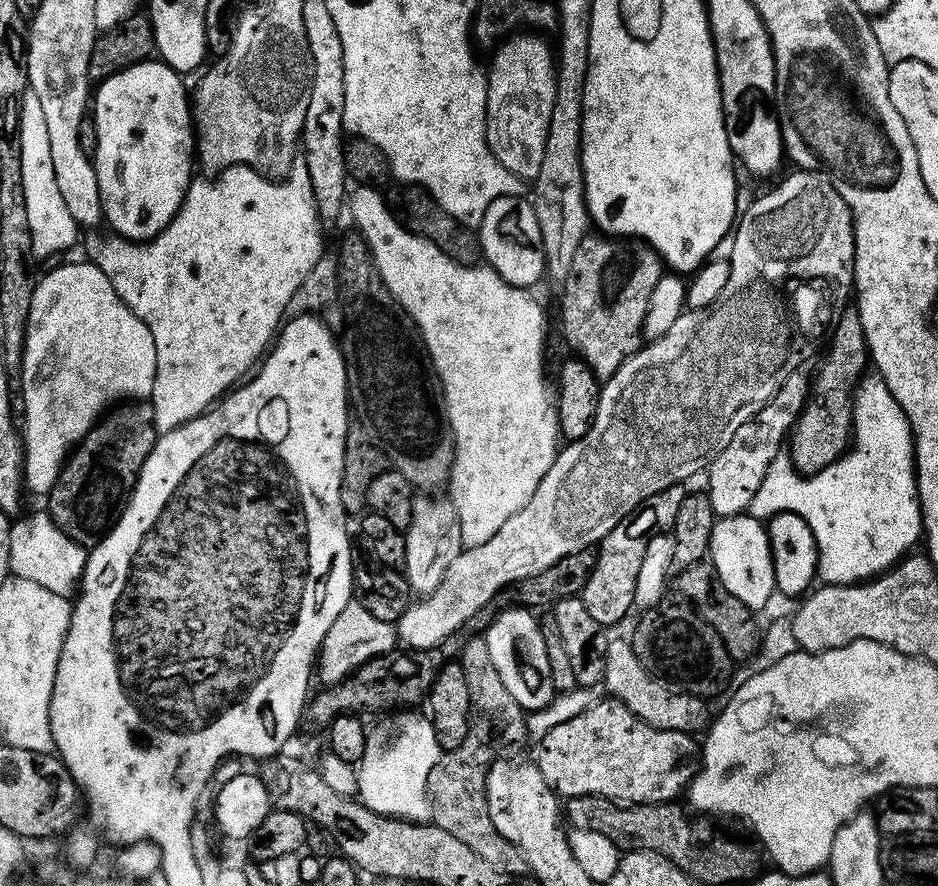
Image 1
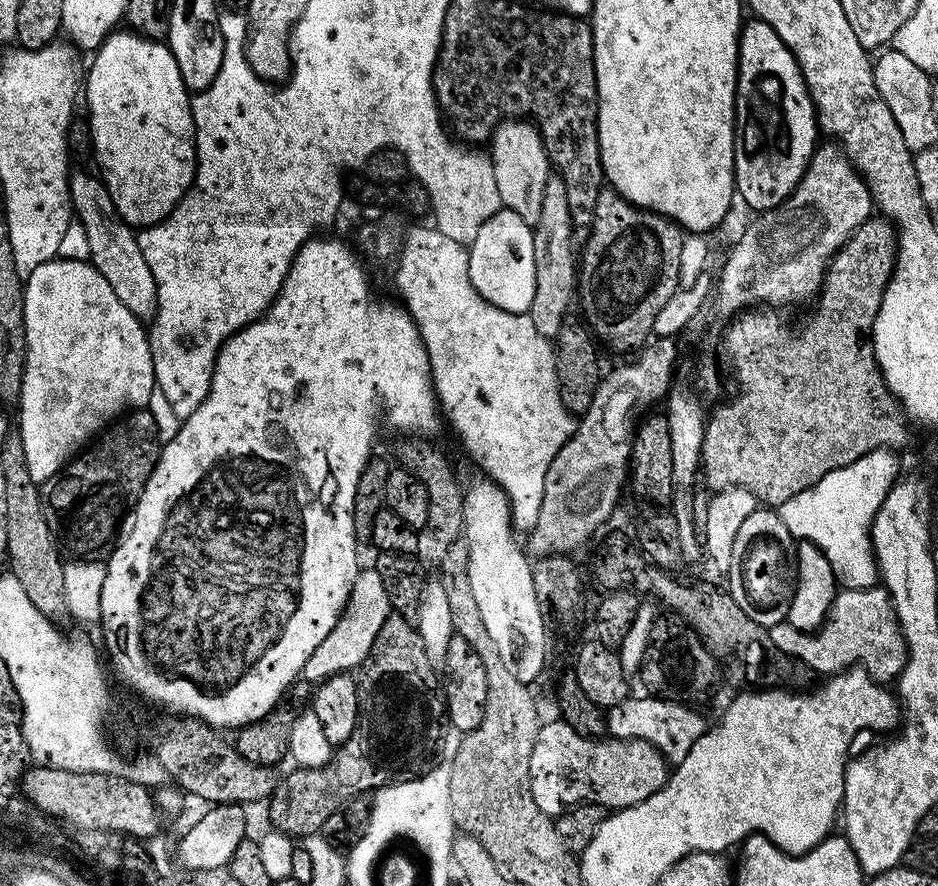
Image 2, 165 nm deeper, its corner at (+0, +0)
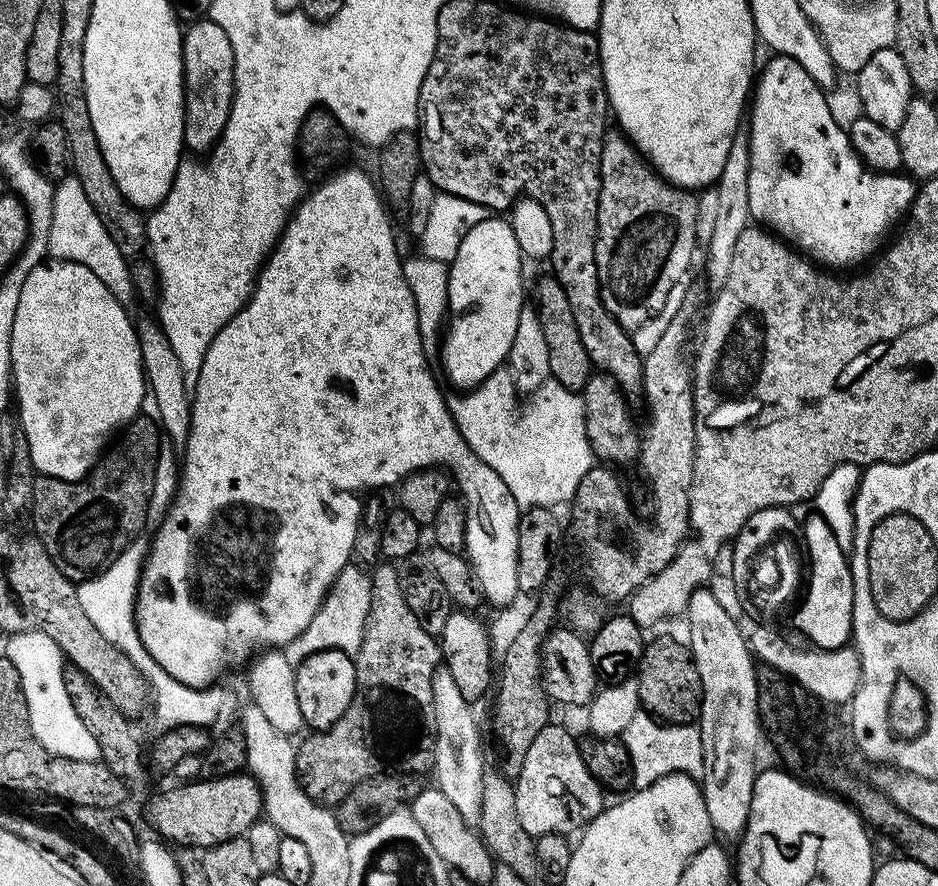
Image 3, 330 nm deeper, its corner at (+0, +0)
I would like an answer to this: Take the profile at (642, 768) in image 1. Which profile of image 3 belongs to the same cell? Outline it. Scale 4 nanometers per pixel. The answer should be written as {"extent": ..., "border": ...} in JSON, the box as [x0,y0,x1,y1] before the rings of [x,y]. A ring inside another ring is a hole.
{"extent":[515,722,605,837],"border":[[[549,722],[534,738],[526,753],[526,762],[515,777],[516,813],[518,822],[526,834],[538,837],[542,834],[576,834],[587,826],[599,812],[604,811],[605,789],[590,774],[586,762],[580,756],[581,745],[556,722]]]}

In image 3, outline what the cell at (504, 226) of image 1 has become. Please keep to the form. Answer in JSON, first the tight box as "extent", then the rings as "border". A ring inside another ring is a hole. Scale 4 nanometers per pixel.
{"extent":[444,218,526,390],"border":[[[486,218],[464,235],[458,254],[450,262],[450,323],[444,340],[444,372],[449,382],[457,384],[460,390],[475,388],[509,359],[519,314],[526,307],[520,260],[522,253],[511,223],[504,218]]]}

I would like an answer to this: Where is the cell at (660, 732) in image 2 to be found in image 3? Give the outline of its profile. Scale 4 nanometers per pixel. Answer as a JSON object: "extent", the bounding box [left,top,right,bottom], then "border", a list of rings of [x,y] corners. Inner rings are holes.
{"extent":[622,710,704,788],"border":[[[641,710],[622,734],[624,748],[632,759],[632,782],[636,788],[649,788],[658,778],[684,772],[693,778],[703,777],[704,751],[702,734],[695,723],[666,724]]]}

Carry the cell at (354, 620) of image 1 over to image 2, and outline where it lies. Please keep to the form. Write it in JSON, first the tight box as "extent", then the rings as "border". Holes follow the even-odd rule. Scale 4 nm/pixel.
{"extent":[303,566,393,686],"border":[[[368,566],[365,572],[364,569],[357,571],[356,581],[352,583],[344,613],[338,618],[334,630],[330,630],[330,634],[326,634],[326,638],[322,638],[318,646],[314,646],[314,654],[306,658],[303,679],[315,686],[332,676],[348,674],[359,669],[370,654],[370,646],[374,646],[374,638],[378,638],[378,630],[382,630],[382,622],[386,622],[386,618],[391,615],[393,615],[392,603],[375,567]]]}

